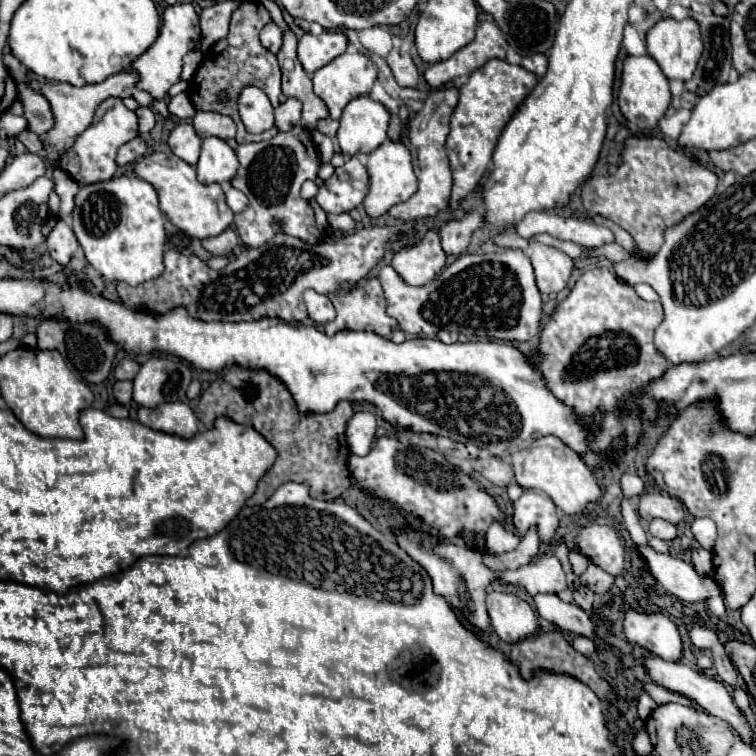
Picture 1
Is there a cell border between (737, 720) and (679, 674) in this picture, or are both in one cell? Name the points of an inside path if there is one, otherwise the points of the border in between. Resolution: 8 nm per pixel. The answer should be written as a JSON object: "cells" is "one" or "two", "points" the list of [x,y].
{"cells":"one","points":[[713,693]]}

